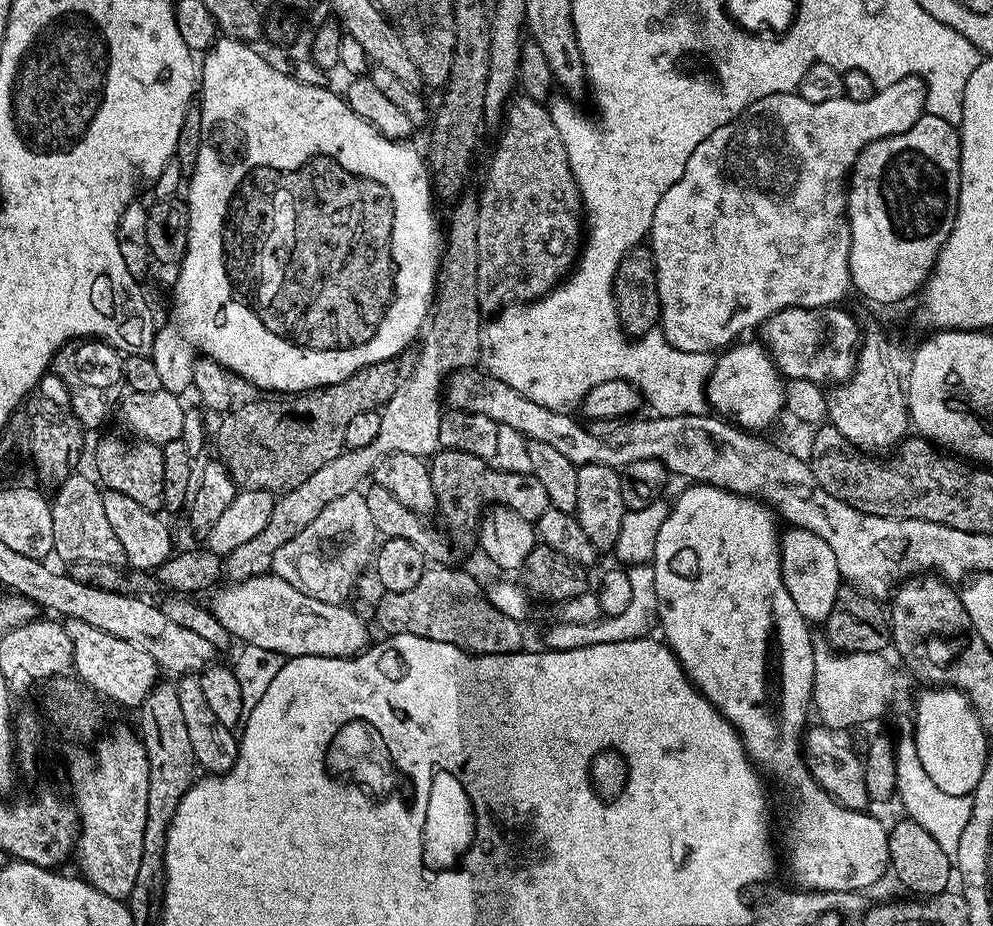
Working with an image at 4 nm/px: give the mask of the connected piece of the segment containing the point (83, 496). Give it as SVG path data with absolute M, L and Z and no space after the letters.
M73 474L55 489L56 497L51 497L52 517L54 518L54 546L53 553L67 562L84 561L86 563L108 563L120 566L125 563L122 542L118 542L110 521L106 518L106 510L102 506L102 488L91 475L79 476Z

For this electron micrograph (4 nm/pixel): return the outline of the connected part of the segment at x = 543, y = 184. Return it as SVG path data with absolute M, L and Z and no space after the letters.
M520 94L508 104L499 129L500 141L478 193L478 290L481 309L492 314L517 302L539 300L571 273L582 247L582 205L576 179L566 158L562 134L541 101Z

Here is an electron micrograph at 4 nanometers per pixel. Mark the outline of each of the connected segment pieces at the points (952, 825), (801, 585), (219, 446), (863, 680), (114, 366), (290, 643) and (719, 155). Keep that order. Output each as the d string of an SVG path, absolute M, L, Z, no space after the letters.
M911 723L904 724L900 728L900 737L895 737L894 749L896 754L896 791L895 795L904 803L907 819L918 822L924 830L930 830L946 850L946 854L955 857L958 854L958 842L962 838L962 830L966 830L966 822L970 822L972 813L971 795L955 796L946 794L946 790L938 790L934 786L934 778L926 774L922 762L916 753L916 730Z
M789 527L783 533L780 542L780 561L782 562L782 578L786 582L786 590L790 590L790 598L794 598L794 606L809 622L827 621L830 610L836 601L838 590L842 587L842 577L838 570L838 562L834 562L834 554L830 546L805 528Z
M401 354L391 360L383 360L377 364L367 364L366 367L358 369L353 376L346 378L342 382L337 384L330 384L327 388L321 388L303 394L295 395L293 398L264 398L268 400L248 400L241 408L238 406L233 407L231 411L227 413L221 419L220 428L214 432L214 438L216 438L216 452L220 463L226 466L226 470L232 476L232 480L235 482L237 489L243 490L249 488L250 490L266 490L273 494L283 494L294 490L294 486L302 486L302 482L306 482L306 478L310 478L310 474L316 473L318 470L322 470L322 466L326 466L326 462L330 462L330 458L338 458L344 451L346 442L346 426L350 422L350 418L355 418L356 415L363 412L375 412L384 407L384 405L390 402L390 398L394 398L394 394L400 391L405 380L412 373L412 365L414 363L413 357L408 354Z
M822 634L812 639L814 646L814 686L812 687L813 707L821 718L821 725L835 732L872 722L878 719L890 706L896 688L894 670L887 655L881 652L838 652Z
M99 338L67 340L52 357L50 372L51 375L62 378L62 382L66 382L70 406L78 418L80 427L85 430L98 427L111 412L114 412L126 392L121 353Z
M271 573L247 576L223 591L218 591L209 601L212 613L222 623L231 637L238 636L241 643L274 651L283 657L292 659L298 656L308 657L352 657L369 647L372 638L365 622L346 604L320 602L316 598L297 590L284 578Z
M907 76L898 82L894 82L890 86L881 88L868 100L849 100L841 98L839 100L831 100L830 102L806 102L806 98L802 98L796 92L779 92L778 94L770 94L770 98L762 98L758 102L754 102L745 112L740 115L737 120L732 120L726 126L722 126L718 130L714 130L714 134L710 134L710 138L706 138L706 142L702 142L702 146L698 146L698 150L694 150L694 154L690 154L690 162L686 162L686 170L682 174L682 178L678 178L678 182L674 182L674 186L670 186L670 190L666 190L666 194L662 194L662 198L658 202L658 210L654 210L654 218L652 219L652 230L650 233L650 247L654 258L656 259L656 281L658 282L658 298L660 299L660 319L658 327L663 332L665 338L670 342L670 346L674 346L678 350L690 350L691 352L711 352L719 353L721 350L727 349L743 332L759 329L765 320L769 320L775 312L781 312L787 308L830 308L841 303L847 292L850 292L852 275L850 274L850 246L852 245L852 235L850 234L850 222L848 221L848 189L846 181L849 179L853 166L856 165L858 154L862 154L862 150L870 142L881 140L887 136L894 134L902 134L906 130L910 130L910 126L914 126L914 122L918 122L920 116L925 115L926 105L928 102L928 87L919 76Z

